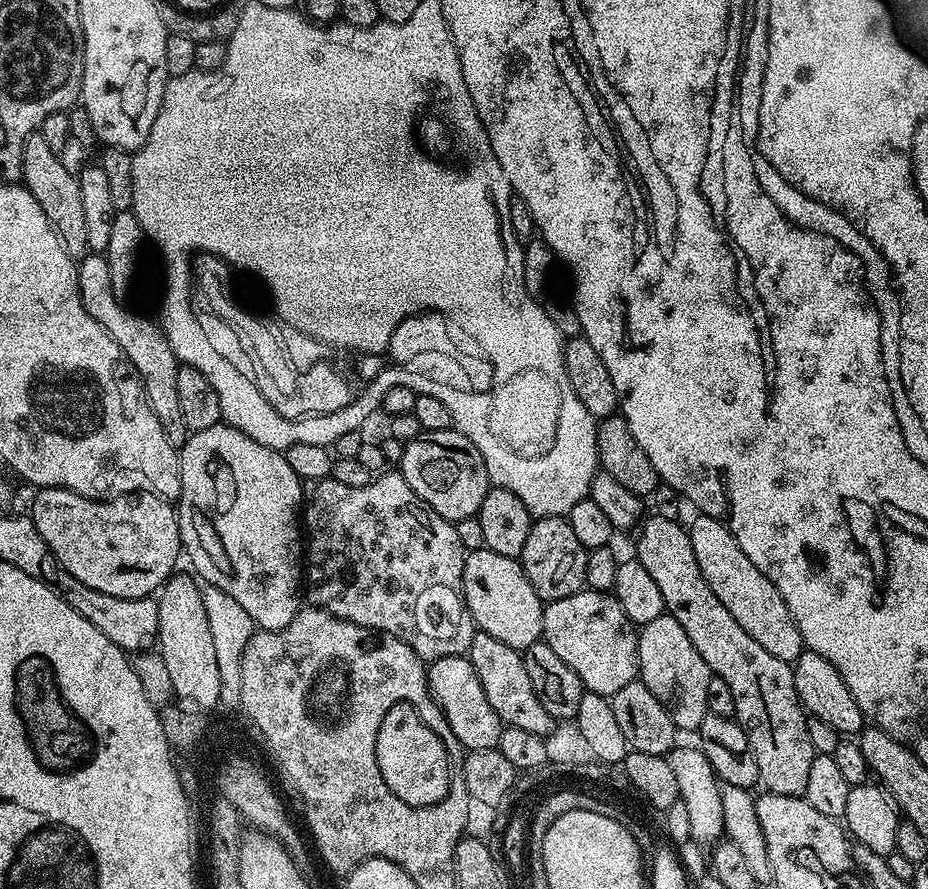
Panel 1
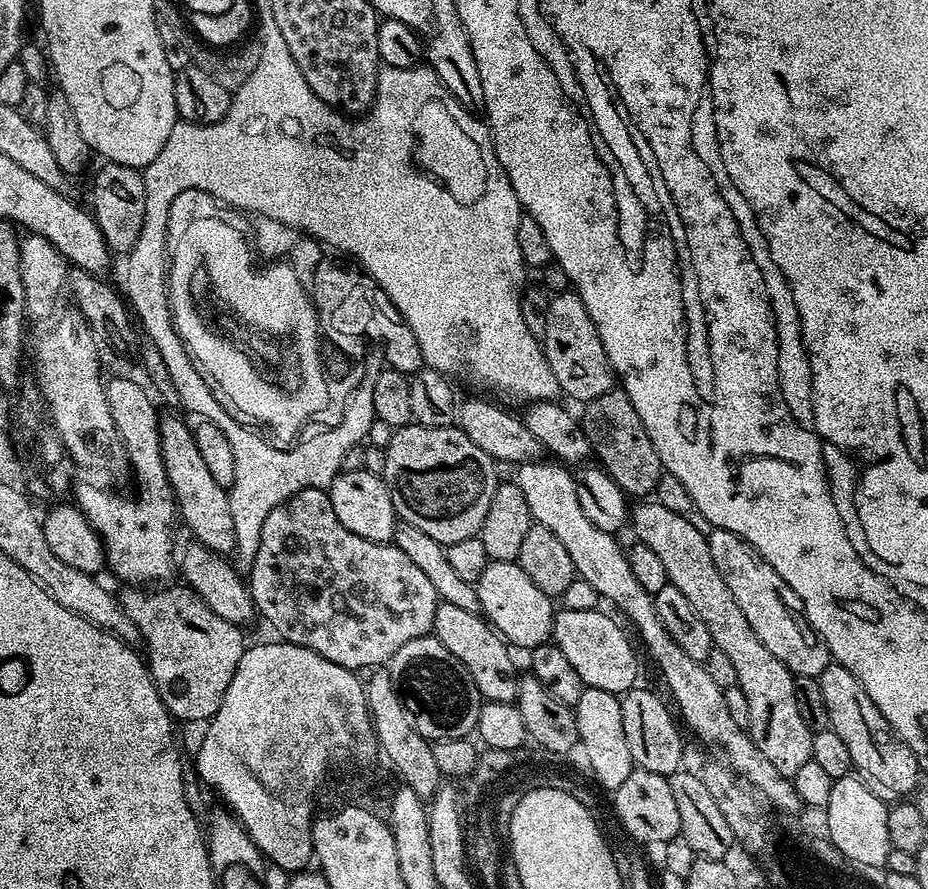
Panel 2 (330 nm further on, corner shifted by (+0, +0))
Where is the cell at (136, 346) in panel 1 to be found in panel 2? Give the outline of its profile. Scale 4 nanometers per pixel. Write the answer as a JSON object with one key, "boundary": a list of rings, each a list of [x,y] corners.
{"boundary":[[[176,414],[160,417],[160,449],[162,466],[166,466],[166,478],[172,487],[172,498],[176,502],[179,519],[192,531],[195,543],[209,548],[217,554],[231,553],[236,546],[234,521],[230,515],[228,489],[218,486],[201,458],[190,424],[179,420]]]}

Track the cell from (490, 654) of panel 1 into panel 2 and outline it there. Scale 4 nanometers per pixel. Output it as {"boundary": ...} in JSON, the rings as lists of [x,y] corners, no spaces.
{"boundary":[[[443,602],[437,603],[431,635],[436,636],[438,642],[442,642],[442,646],[446,646],[446,650],[450,650],[450,654],[454,654],[454,658],[458,658],[458,662],[462,662],[462,666],[466,666],[466,670],[470,670],[470,678],[474,678],[474,686],[478,686],[481,697],[485,701],[493,700],[507,704],[515,701],[520,685],[520,676],[518,671],[516,672],[515,662],[512,661],[513,649],[509,647],[504,637],[484,619],[483,615],[470,610],[461,610],[459,606],[450,606]]]}

